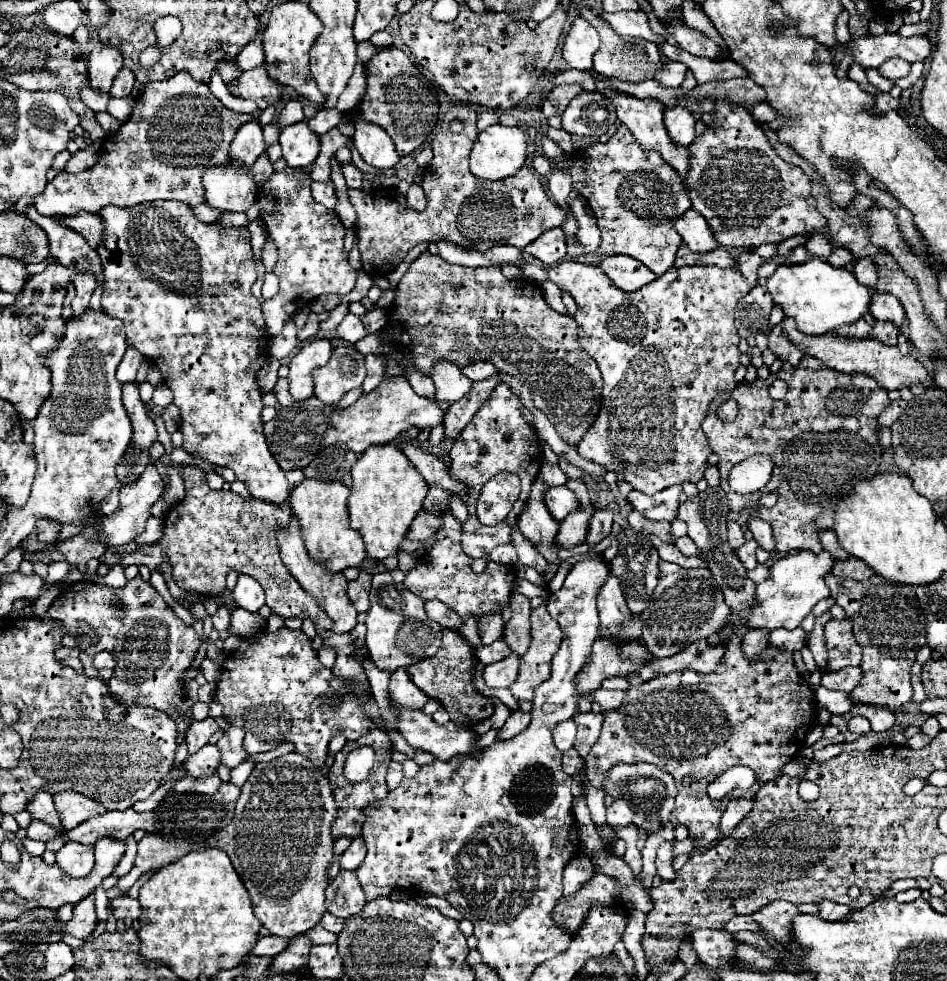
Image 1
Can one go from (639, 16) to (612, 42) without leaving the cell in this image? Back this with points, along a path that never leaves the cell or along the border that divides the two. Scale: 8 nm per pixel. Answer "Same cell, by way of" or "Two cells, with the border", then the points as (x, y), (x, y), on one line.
Two cells, with the border (600, 14), (601, 18), (604, 18), (605, 22), (608, 22), (619, 36), (640, 38), (642, 41), (654, 42), (654, 45), (657, 45)

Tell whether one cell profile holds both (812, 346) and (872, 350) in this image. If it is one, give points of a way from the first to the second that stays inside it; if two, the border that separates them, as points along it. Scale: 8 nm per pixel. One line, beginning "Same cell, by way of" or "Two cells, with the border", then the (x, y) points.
Same cell, by way of (842, 349)

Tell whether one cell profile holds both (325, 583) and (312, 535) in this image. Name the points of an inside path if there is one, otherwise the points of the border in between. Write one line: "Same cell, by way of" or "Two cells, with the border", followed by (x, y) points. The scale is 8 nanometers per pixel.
Two cells, with the border (292, 517), (297, 519), (306, 555), (308, 555), (310, 561), (318, 562), (326, 569), (326, 573), (342, 573)

